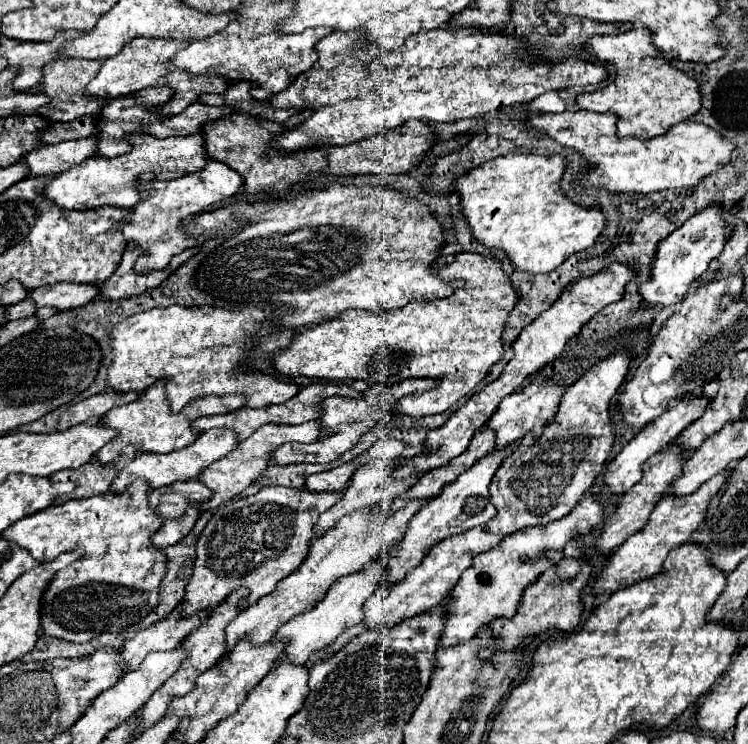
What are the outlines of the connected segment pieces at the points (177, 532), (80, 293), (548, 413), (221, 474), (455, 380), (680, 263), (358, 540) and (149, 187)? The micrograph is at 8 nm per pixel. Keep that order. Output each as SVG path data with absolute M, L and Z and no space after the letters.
M190 506L181 518L164 520L162 526L160 526L160 530L154 532L152 544L162 550L162 548L168 548L168 546L180 542L192 530L192 526L194 526L194 522L196 522L198 516L200 516L200 510L194 508L194 506Z
M52 284L52 286L40 286L40 290L28 292L28 298L36 304L36 308L52 306L58 312L72 310L78 306L88 304L98 296L96 284Z
M540 374L534 382L524 386L520 392L510 394L508 398L504 398L500 402L496 414L488 420L488 426L496 430L496 448L510 446L516 440L524 438L528 432L534 432L534 436L540 436L542 434L542 426L554 418L556 406L560 404L560 398L564 396L564 392L566 392L564 384L552 380L550 376Z
M318 420L304 422L300 426L276 426L276 424L260 426L260 430L256 430L252 436L242 440L232 454L226 454L224 458L220 458L220 462L212 462L212 466L206 466L198 474L198 482L202 482L204 486L208 486L212 490L212 498L202 504L202 510L212 510L212 508L220 506L222 502L230 500L232 496L242 494L250 486L250 482L256 480L268 468L270 452L276 446L280 446L284 442L306 442L308 444L308 442L316 442L320 436L322 436L322 428L320 428Z
M458 252L450 258L450 262L442 264L442 258L432 262L434 274L444 281L464 280L462 288L456 288L452 296L442 300L410 300L404 308L371 311L350 309L338 314L332 320L324 320L314 328L308 328L292 338L292 342L272 354L272 368L286 376L308 376L320 380L370 380L386 382L386 374L390 382L400 382L406 378L432 378L438 384L432 390L404 396L394 402L392 410L398 416L430 416L446 412L452 404L456 404L462 396L470 394L472 388L482 382L486 372L494 362L504 356L502 350L502 330L508 318L508 312L518 302L516 292L512 288L510 278L502 272L502 266L496 258Z
M708 206L708 210L696 212L692 218L688 218L678 230L674 230L668 238L664 238L658 246L656 260L652 264L652 278L644 284L640 284L640 294L646 300L646 304L676 304L686 294L690 284L706 272L712 258L720 256L726 240L732 234L732 226L722 218L724 210L720 206Z
M378 502L378 506L364 508L360 512L352 512L352 514L344 516L344 520L338 520L334 528L330 528L326 534L313 541L308 558L296 572L292 572L284 580L280 580L274 592L260 598L256 604L244 608L240 612L240 616L228 624L226 652L230 652L234 648L234 644L244 636L250 636L250 640L254 644L264 644L276 634L276 630L284 622L292 620L298 614L312 610L320 600L324 600L324 594L336 580L352 574L352 572L358 572L364 564L378 558L380 552L396 546L396 542L400 542L400 538L404 536L404 530L406 530L410 518L414 518L414 514L424 504L426 502L406 502L404 508L400 508L392 514L386 514L384 512L386 504Z
M208 160L202 170L184 174L180 178L150 180L150 182L142 180L142 178L138 178L138 180L140 180L138 182L140 184L138 186L140 202L136 206L132 206L130 212L120 222L114 224L114 230L118 230L128 240L128 248L136 246L142 250L142 254L136 258L136 264L134 264L134 272L140 272L140 274L166 268L166 264L170 262L170 258L174 254L190 248L192 244L202 242L202 238L186 238L184 232L180 230L180 222L184 218L200 214L200 212L208 210L212 204L236 194L238 188L242 186L240 174L216 160Z

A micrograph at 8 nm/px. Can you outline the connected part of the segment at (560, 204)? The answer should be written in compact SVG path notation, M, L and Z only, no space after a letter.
M506 154L496 160L490 160L482 166L476 166L456 178L452 182L452 192L458 192L462 214L468 222L468 228L476 242L484 244L486 248L500 248L508 258L514 270L542 274L556 270L568 256L590 248L598 234L604 228L604 216L598 208L592 212L568 200L558 186L558 180L564 172L564 158L562 156L534 156L534 154Z

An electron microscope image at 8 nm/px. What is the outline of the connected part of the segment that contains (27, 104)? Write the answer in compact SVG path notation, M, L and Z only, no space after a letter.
M18 92L16 94L16 102L18 102L18 114L38 114L38 110L42 106L46 106L50 102L48 96L44 94L30 94L30 92Z

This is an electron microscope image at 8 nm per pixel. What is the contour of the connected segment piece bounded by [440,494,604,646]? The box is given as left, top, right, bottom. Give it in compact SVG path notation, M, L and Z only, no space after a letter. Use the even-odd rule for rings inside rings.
M584 494L584 498L572 508L572 514L566 514L564 518L546 526L524 528L504 538L496 548L478 554L474 558L474 564L460 576L460 582L454 586L450 598L446 598L444 602L446 628L440 636L440 644L444 646L460 644L476 636L478 630L490 624L494 618L498 616L512 618L512 614L516 614L516 606L522 598L524 588L552 566L548 556L554 552L562 552L564 544L570 538L590 534L590 530L596 528L602 520L604 520L604 506L598 500L594 500L592 494Z

